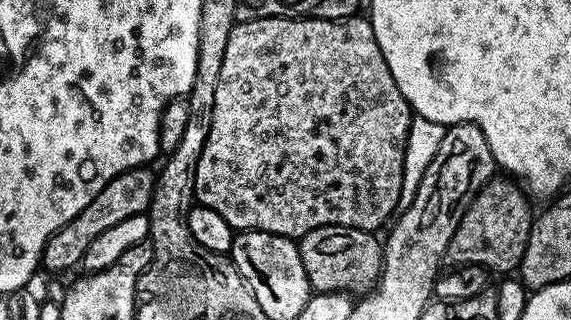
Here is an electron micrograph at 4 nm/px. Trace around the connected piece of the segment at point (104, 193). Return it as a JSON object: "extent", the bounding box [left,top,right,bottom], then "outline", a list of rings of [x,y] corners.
{"extent":[42,166,156,272],"outline":[[[147,166],[130,168],[108,182],[99,191],[97,198],[93,198],[93,202],[89,202],[89,206],[85,206],[85,210],[77,214],[77,218],[73,218],[65,226],[61,226],[61,230],[51,235],[49,242],[43,248],[42,267],[48,268],[51,272],[67,272],[75,267],[78,269],[89,246],[93,246],[93,242],[97,242],[97,238],[101,238],[105,230],[117,226],[117,222],[125,222],[125,218],[144,215],[151,206],[155,189],[156,173],[150,172],[151,170]]]}

